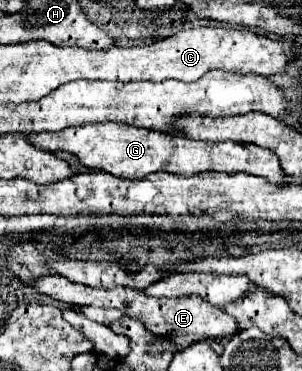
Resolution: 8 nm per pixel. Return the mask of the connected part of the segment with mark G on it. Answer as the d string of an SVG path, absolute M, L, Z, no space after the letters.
M124 122L86 124L86 126L66 128L60 132L30 134L28 138L40 150L70 152L84 166L98 168L122 178L144 178L154 172L174 172L180 176L194 176L206 170L216 170L226 174L246 172L246 174L262 176L272 184L284 184L284 178L286 178L274 150L260 148L256 144L246 144L246 142L200 142L188 136L162 134L156 130L136 128Z

